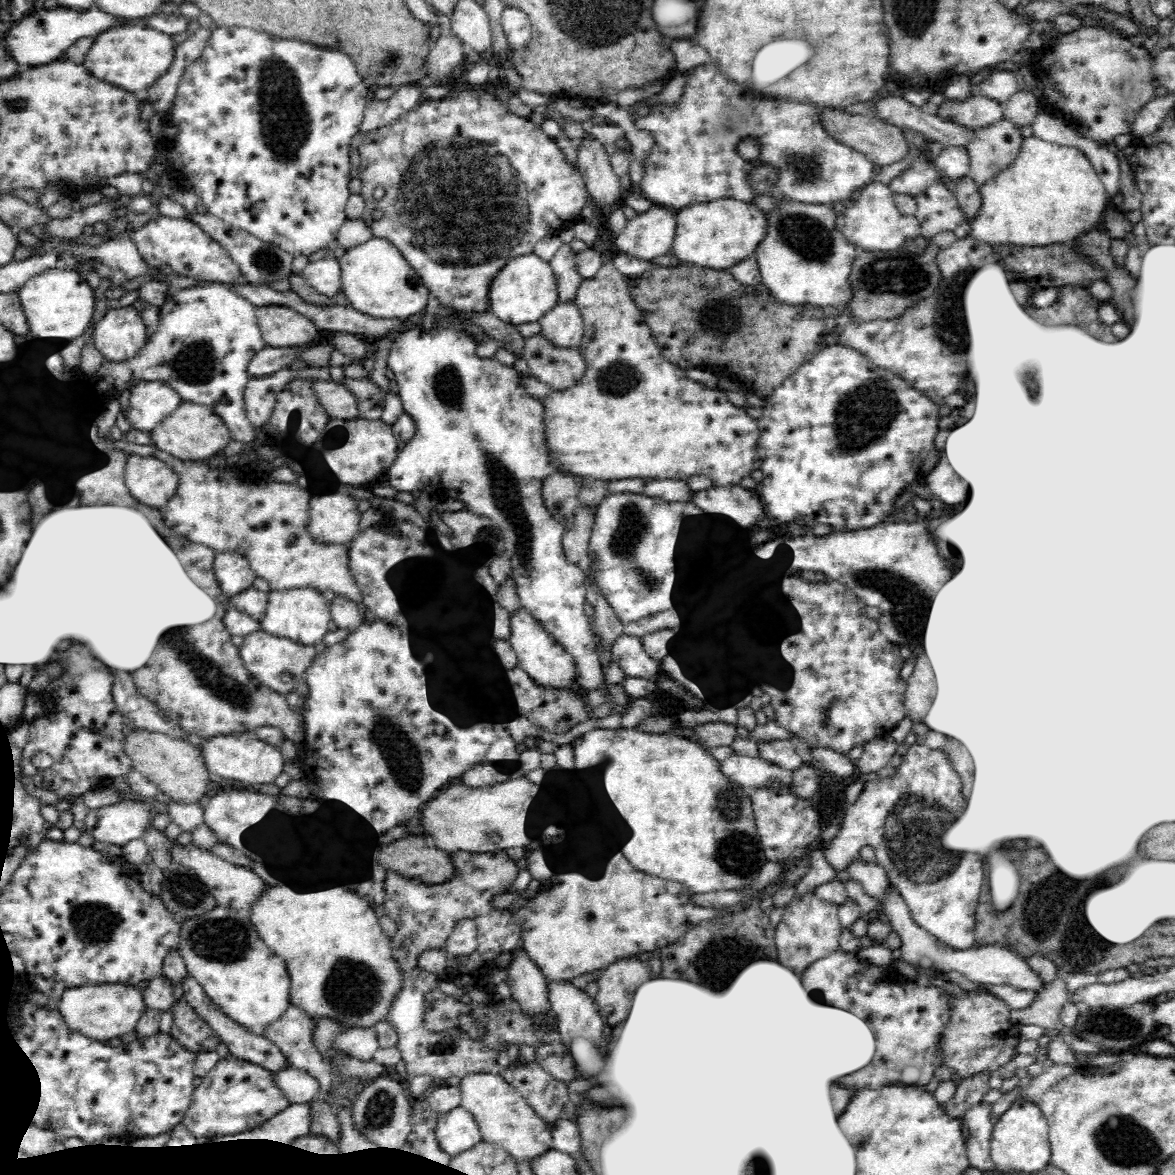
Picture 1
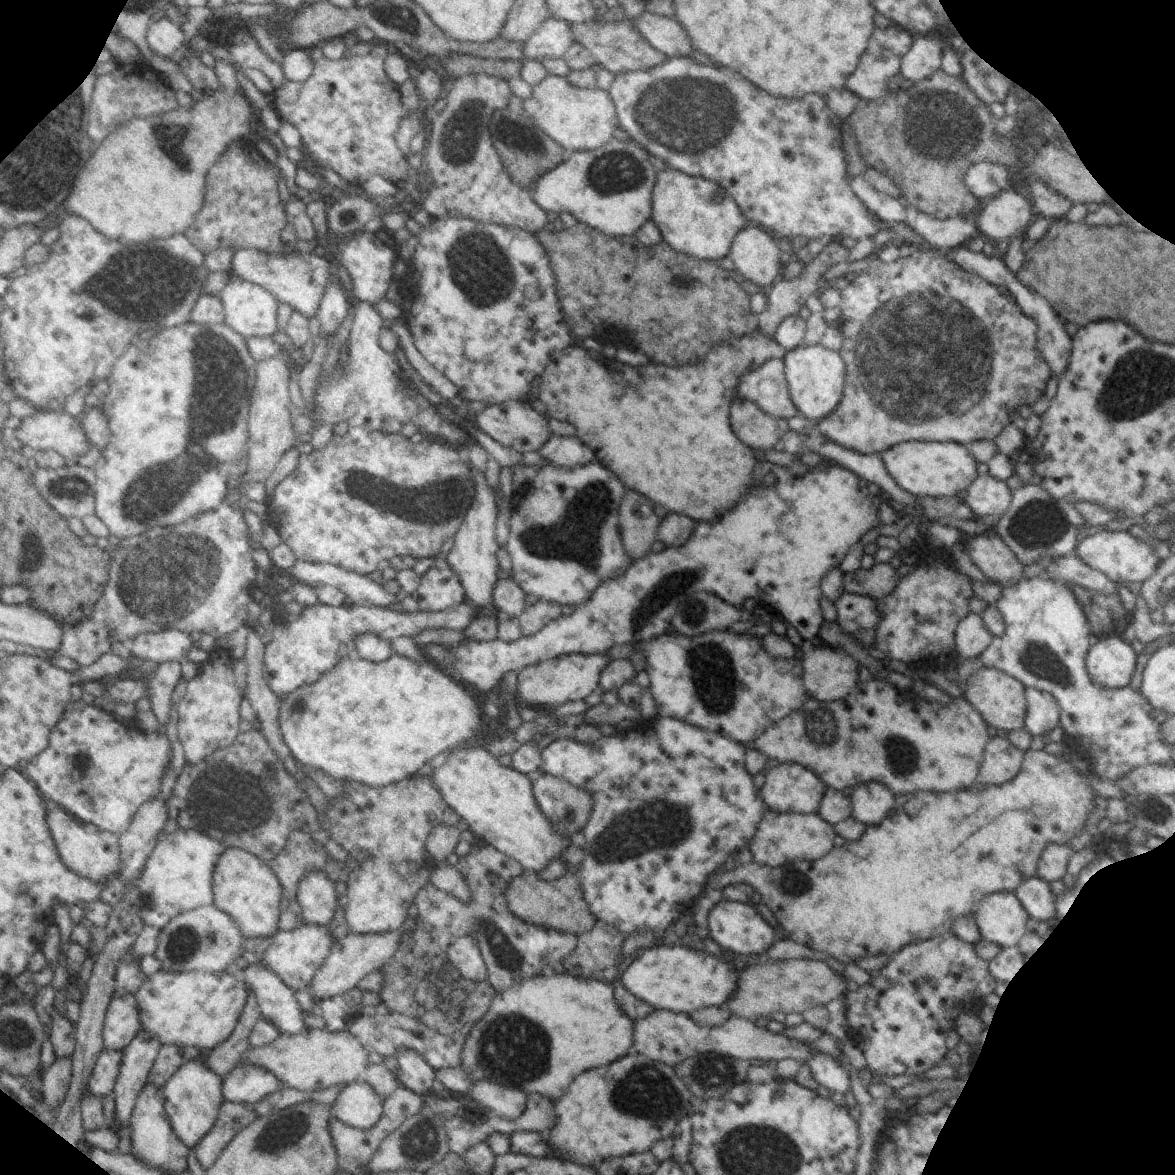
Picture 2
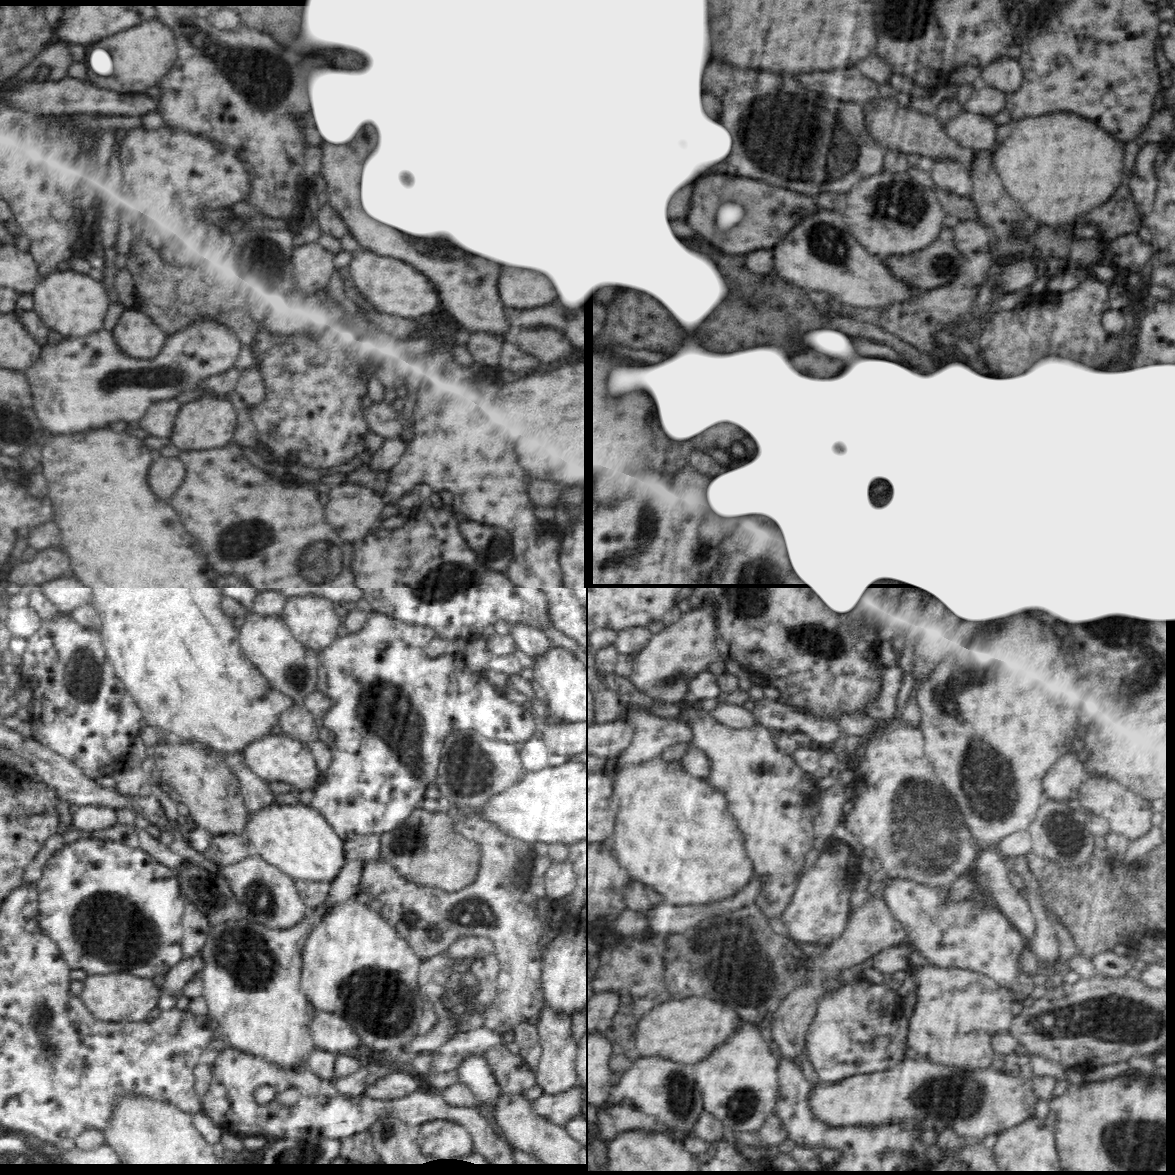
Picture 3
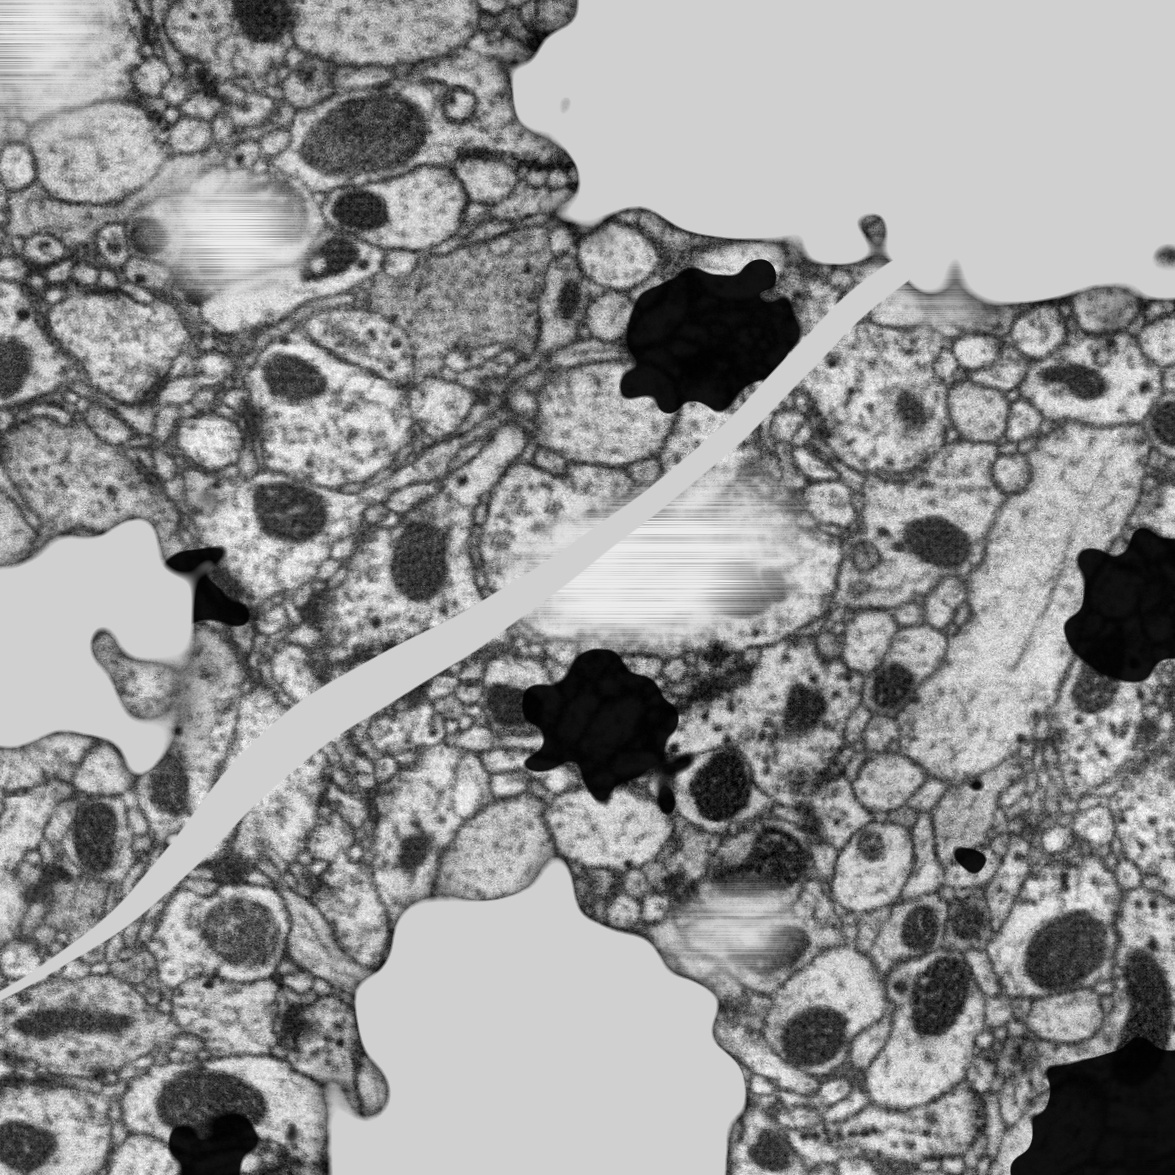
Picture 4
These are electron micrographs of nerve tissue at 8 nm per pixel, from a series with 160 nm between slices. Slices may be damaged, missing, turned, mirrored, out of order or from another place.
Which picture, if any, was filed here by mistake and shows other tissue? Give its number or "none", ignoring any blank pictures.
none

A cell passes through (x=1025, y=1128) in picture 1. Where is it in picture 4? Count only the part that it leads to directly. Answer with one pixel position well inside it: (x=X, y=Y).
(x=142, y=1173)

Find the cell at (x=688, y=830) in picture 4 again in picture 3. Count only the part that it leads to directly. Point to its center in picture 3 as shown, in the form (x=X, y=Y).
(x=492, y=908)

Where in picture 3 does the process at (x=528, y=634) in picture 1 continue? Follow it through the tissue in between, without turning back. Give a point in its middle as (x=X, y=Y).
(x=572, y=693)

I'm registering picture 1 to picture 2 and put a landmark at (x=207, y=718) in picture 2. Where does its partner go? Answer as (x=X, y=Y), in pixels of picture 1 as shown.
(x=808, y=923)

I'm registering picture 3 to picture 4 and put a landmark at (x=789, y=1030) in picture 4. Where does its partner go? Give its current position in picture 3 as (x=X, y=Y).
(x=406, y=1004)

